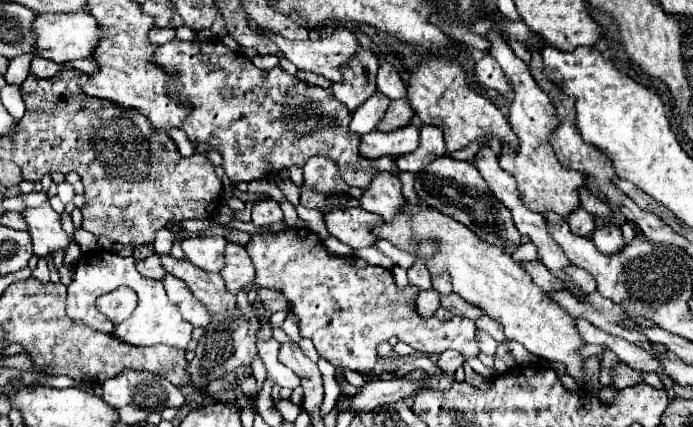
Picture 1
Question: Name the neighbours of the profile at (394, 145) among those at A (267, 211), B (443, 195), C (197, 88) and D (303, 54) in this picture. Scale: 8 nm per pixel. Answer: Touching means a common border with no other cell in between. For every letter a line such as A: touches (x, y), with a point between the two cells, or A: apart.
A: apart
B: apart
C: touches (368, 157)
D: apart

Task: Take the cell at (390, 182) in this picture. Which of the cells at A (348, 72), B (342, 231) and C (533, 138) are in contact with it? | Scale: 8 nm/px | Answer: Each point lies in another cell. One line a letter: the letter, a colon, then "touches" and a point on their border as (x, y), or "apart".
A: apart
B: touches (373, 212)
C: apart

